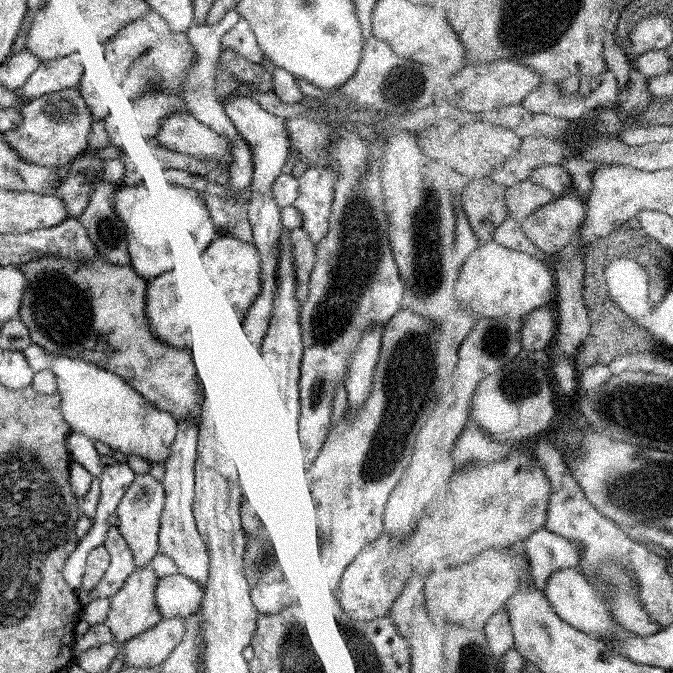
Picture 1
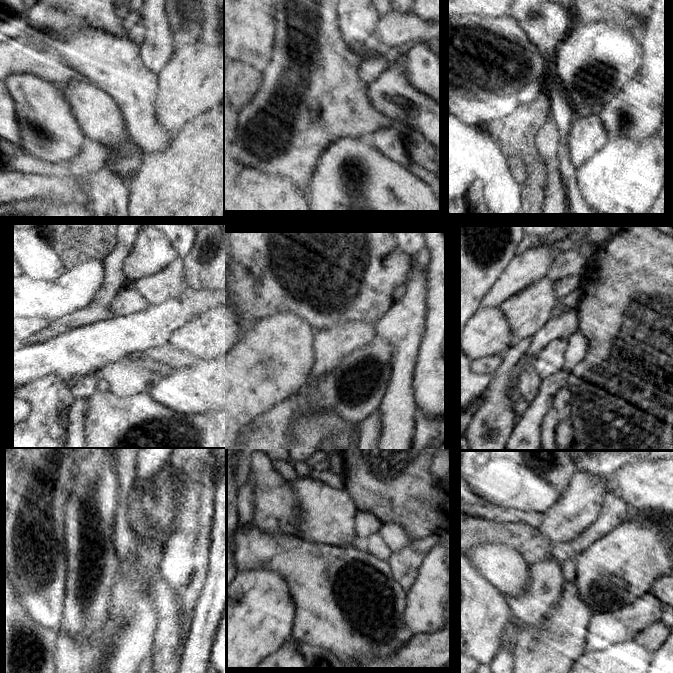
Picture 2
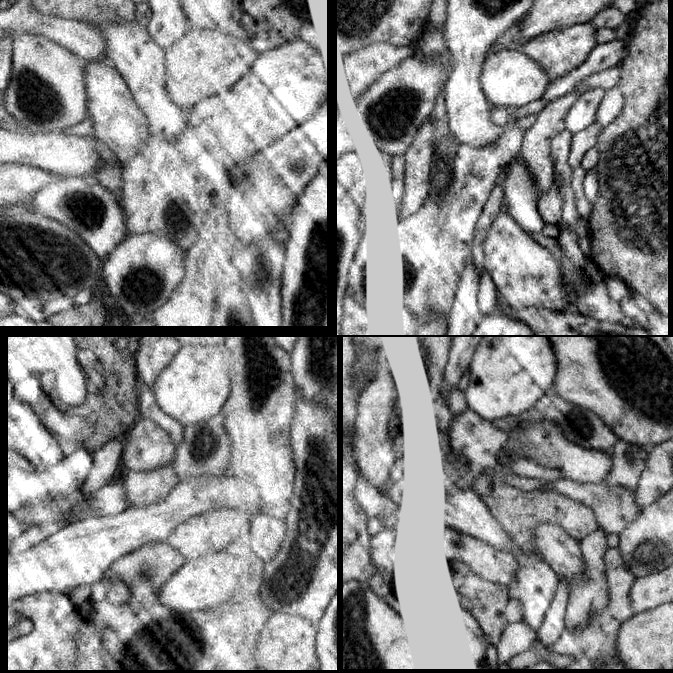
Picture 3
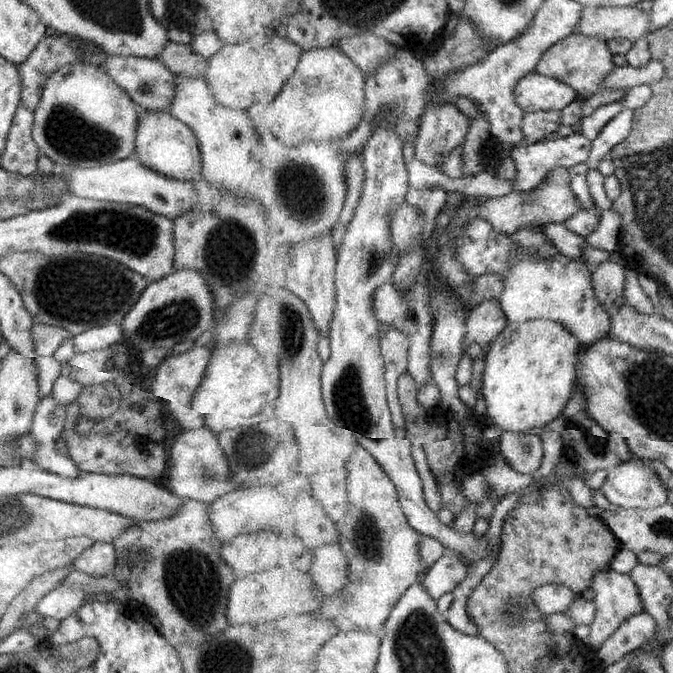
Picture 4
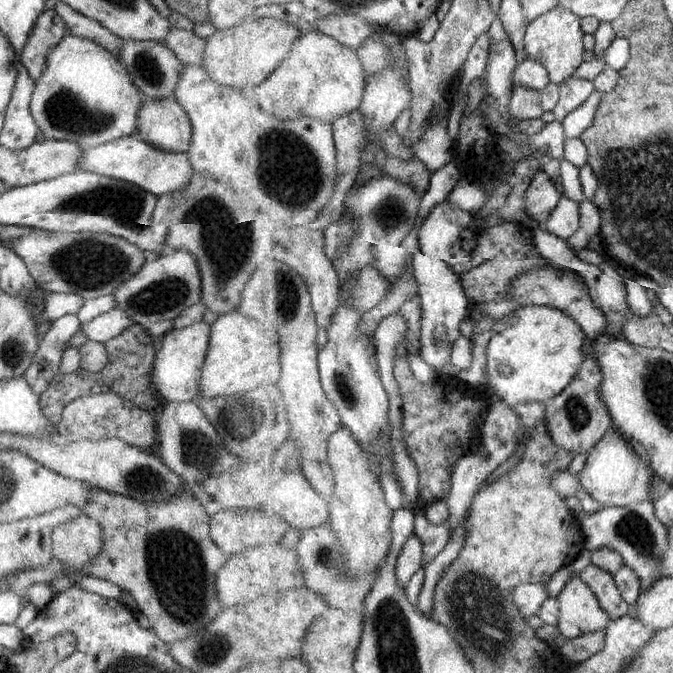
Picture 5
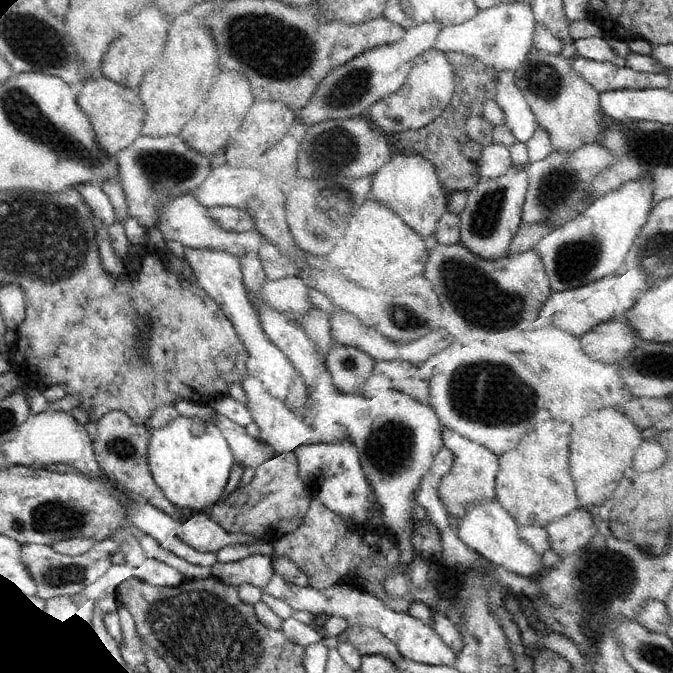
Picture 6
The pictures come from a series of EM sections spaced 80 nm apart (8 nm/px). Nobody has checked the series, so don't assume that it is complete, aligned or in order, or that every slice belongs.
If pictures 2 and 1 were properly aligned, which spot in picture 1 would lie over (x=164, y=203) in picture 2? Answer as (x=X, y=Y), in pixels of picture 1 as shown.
(x=504, y=490)

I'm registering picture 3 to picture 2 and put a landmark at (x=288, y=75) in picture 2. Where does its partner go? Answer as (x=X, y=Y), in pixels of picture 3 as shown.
(x=307, y=530)

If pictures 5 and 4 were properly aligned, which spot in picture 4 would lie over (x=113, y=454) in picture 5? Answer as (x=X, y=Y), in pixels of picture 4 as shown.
(x=128, y=486)

